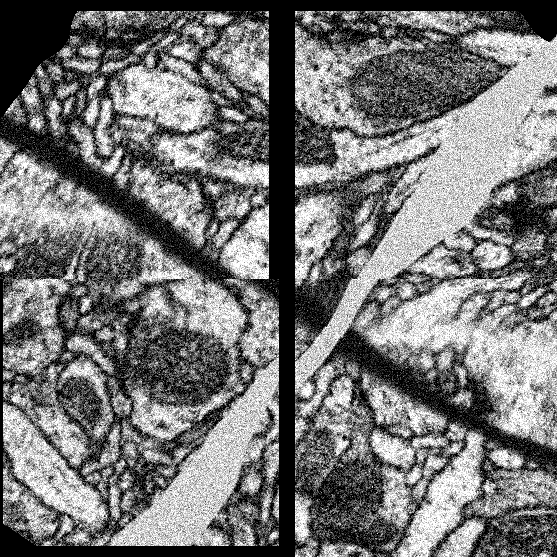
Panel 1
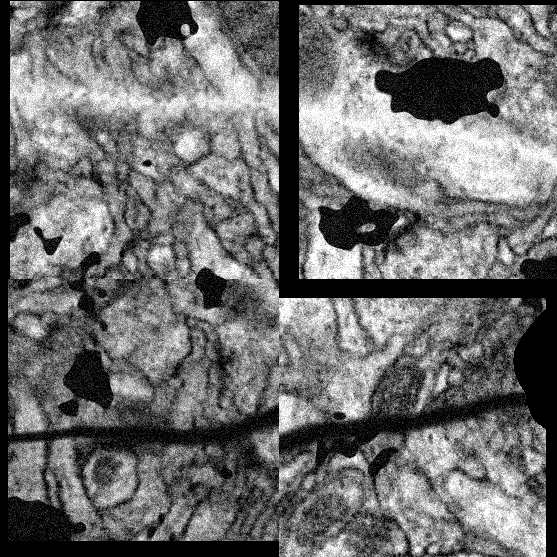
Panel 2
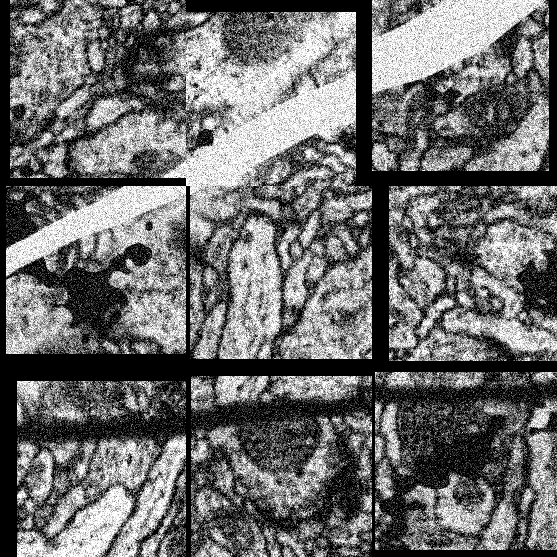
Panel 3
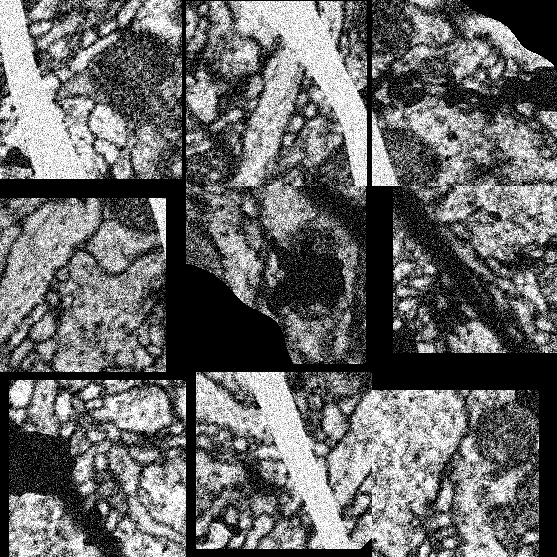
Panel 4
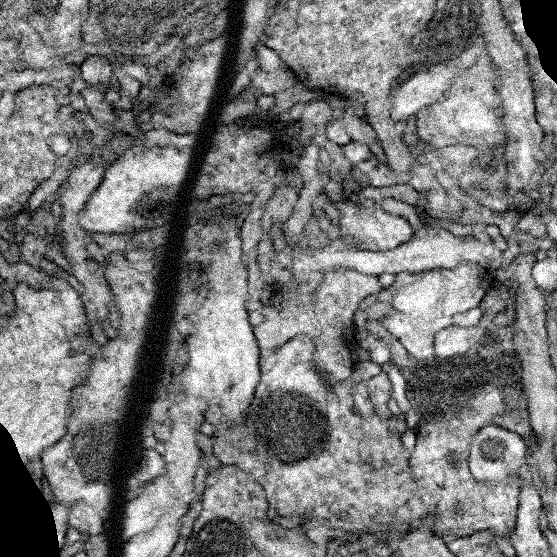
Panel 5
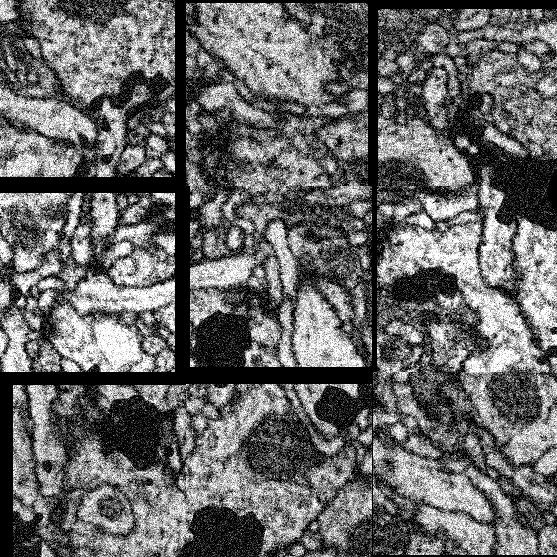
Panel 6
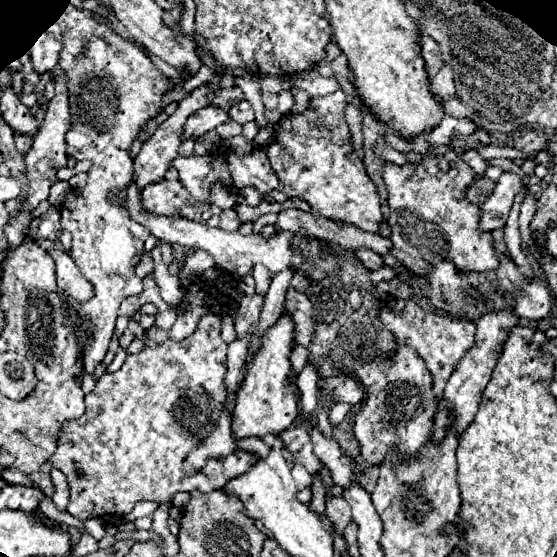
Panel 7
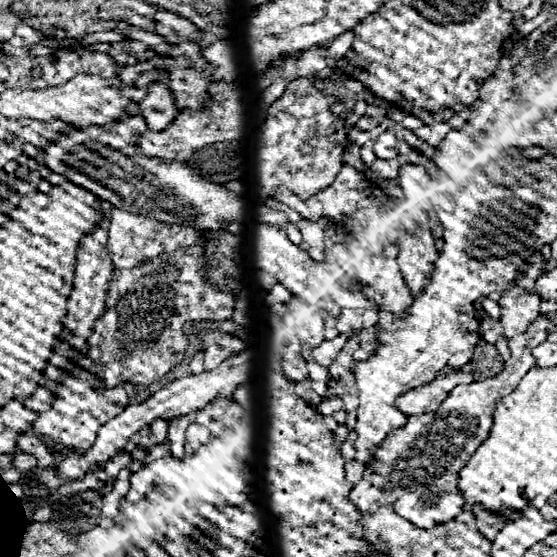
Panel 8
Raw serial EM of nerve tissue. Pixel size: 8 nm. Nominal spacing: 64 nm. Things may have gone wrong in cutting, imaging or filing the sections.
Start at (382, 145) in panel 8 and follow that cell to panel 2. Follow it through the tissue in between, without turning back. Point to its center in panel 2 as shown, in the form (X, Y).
(231, 178)

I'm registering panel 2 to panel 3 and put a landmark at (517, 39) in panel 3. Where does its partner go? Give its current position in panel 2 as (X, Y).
(39, 21)

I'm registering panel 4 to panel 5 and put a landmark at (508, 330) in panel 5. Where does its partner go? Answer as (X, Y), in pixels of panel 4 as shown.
(150, 160)

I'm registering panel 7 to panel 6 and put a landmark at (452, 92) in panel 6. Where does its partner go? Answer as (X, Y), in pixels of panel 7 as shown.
(521, 197)

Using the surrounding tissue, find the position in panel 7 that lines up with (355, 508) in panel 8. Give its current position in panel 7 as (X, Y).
(68, 410)

